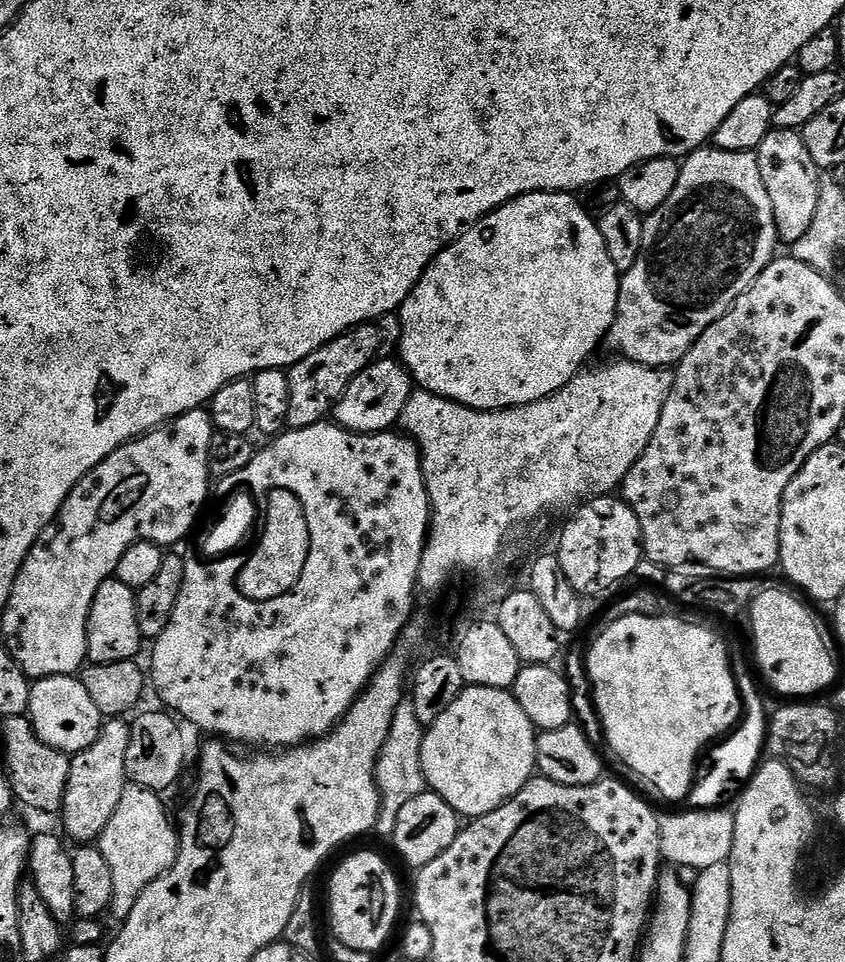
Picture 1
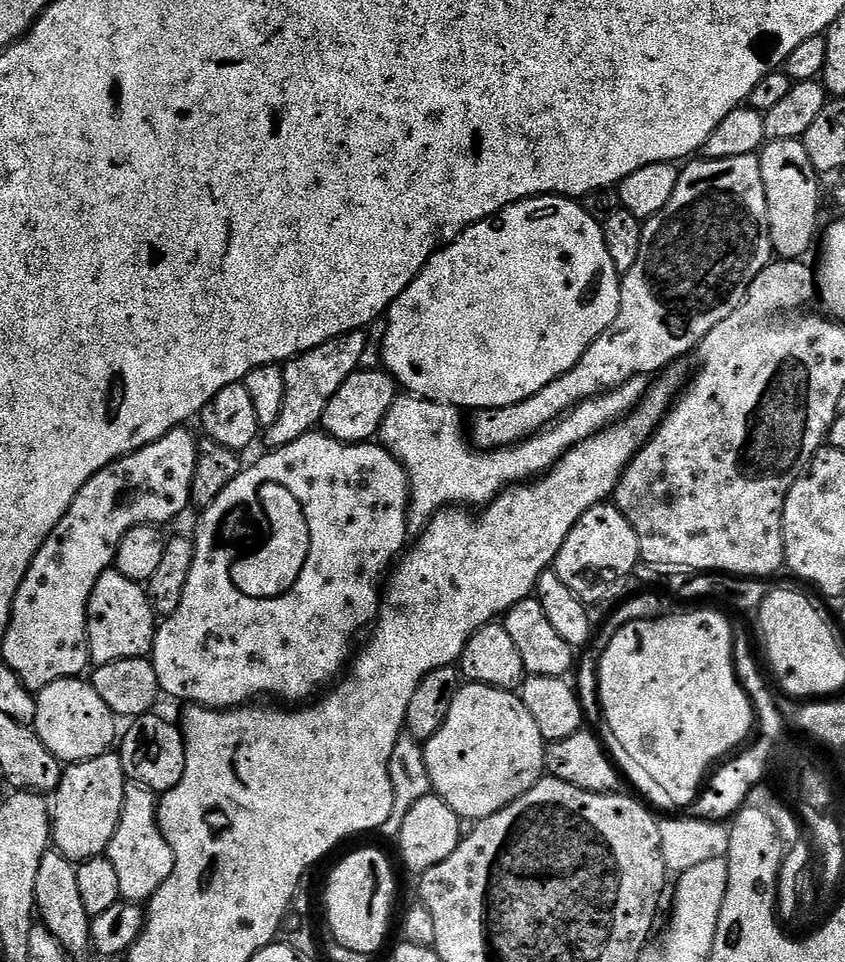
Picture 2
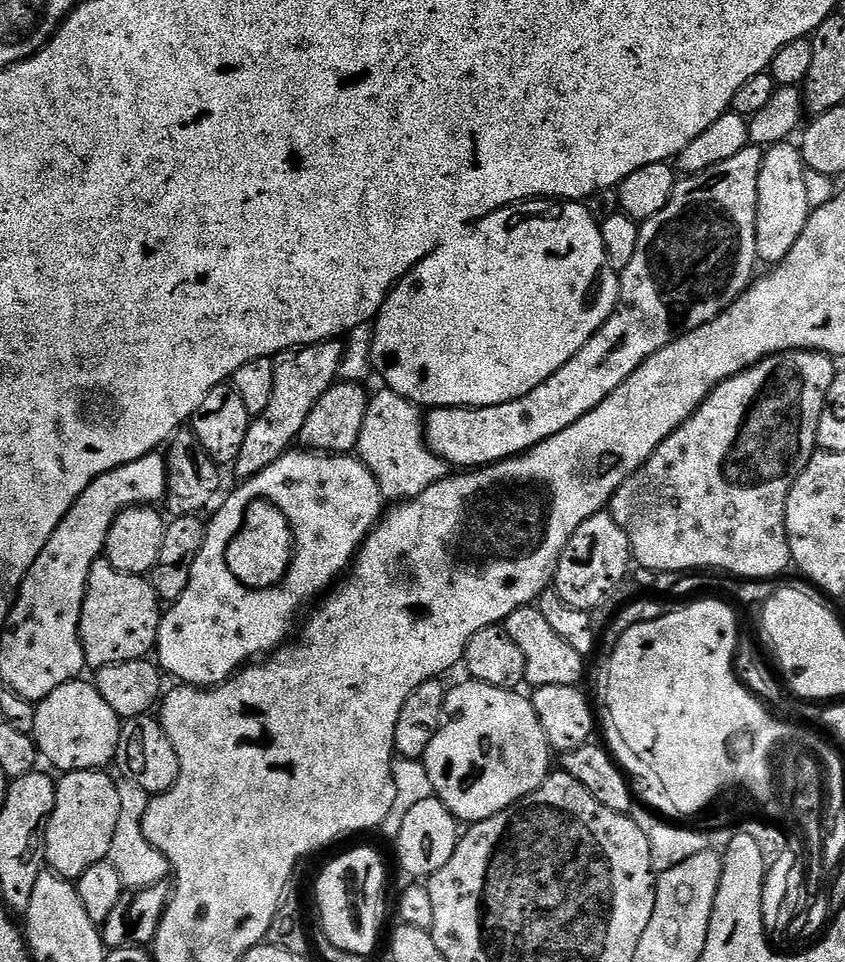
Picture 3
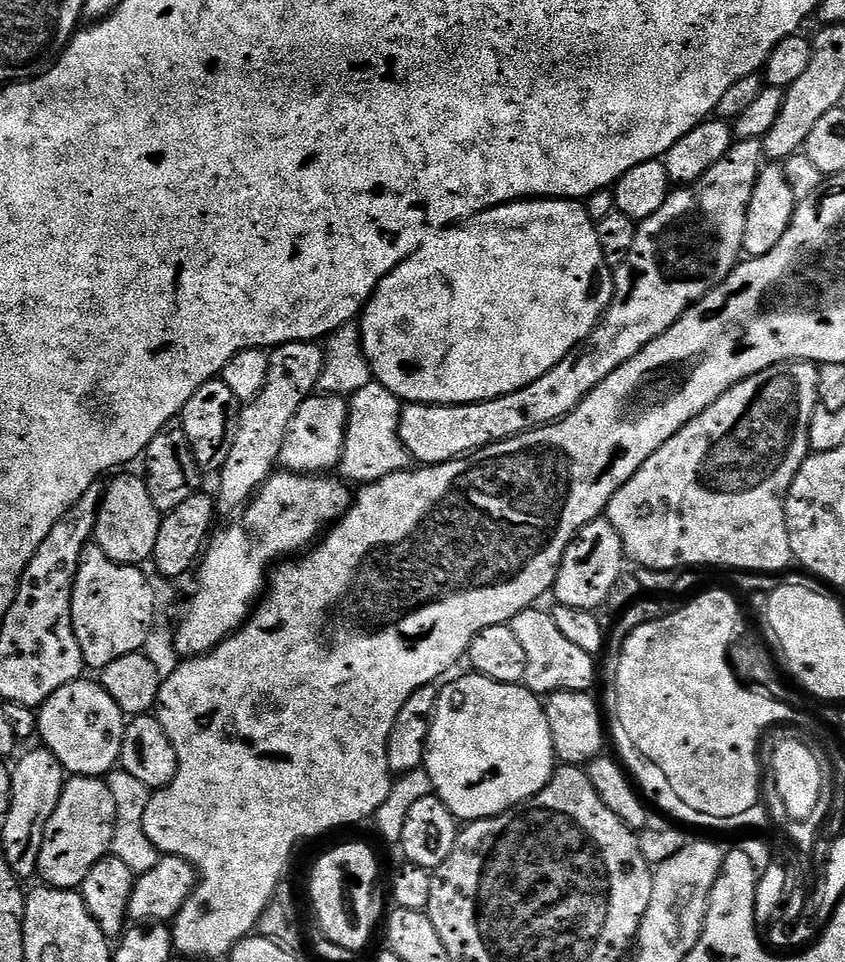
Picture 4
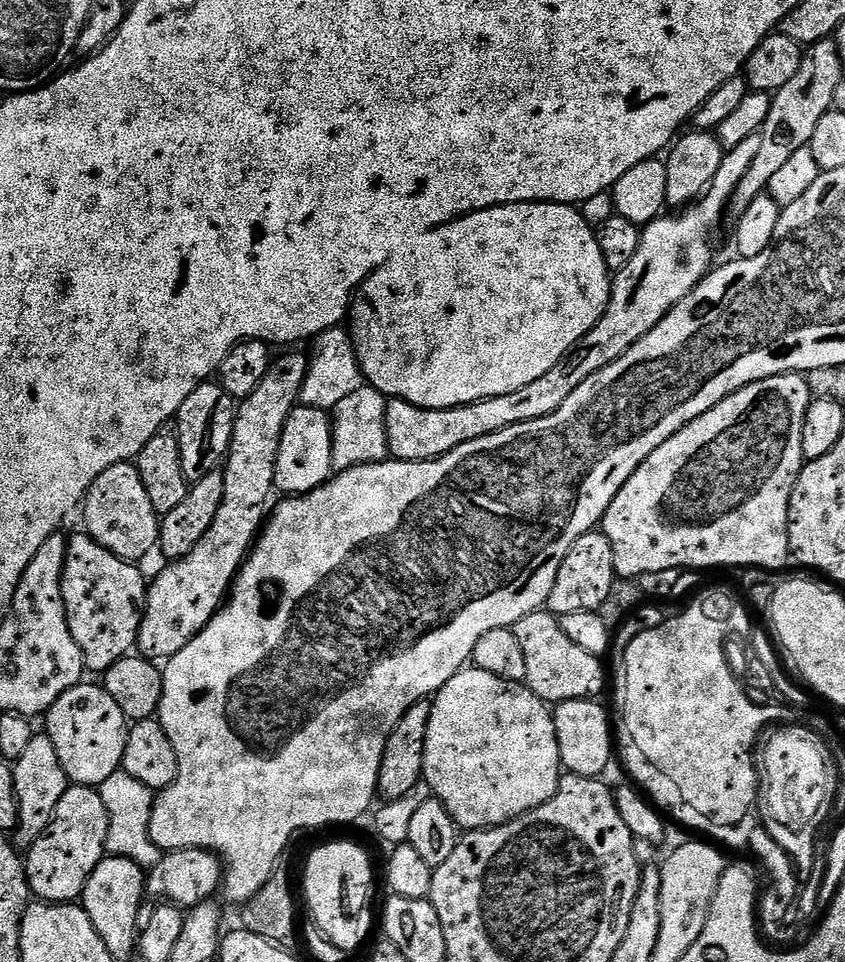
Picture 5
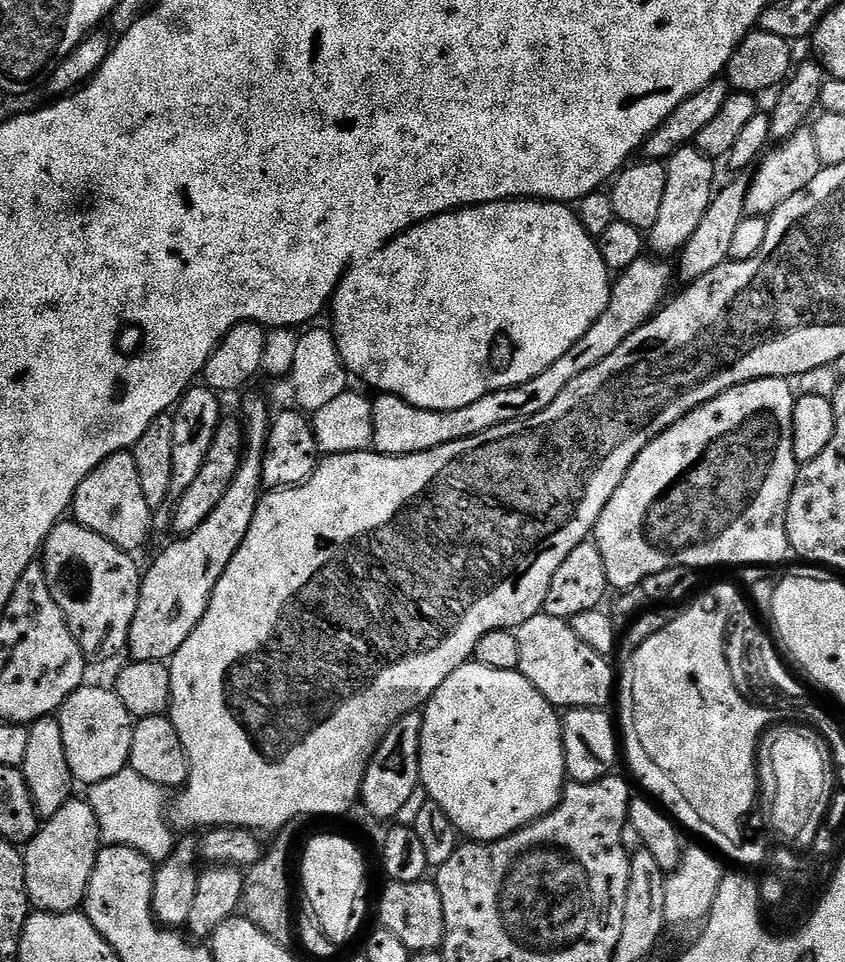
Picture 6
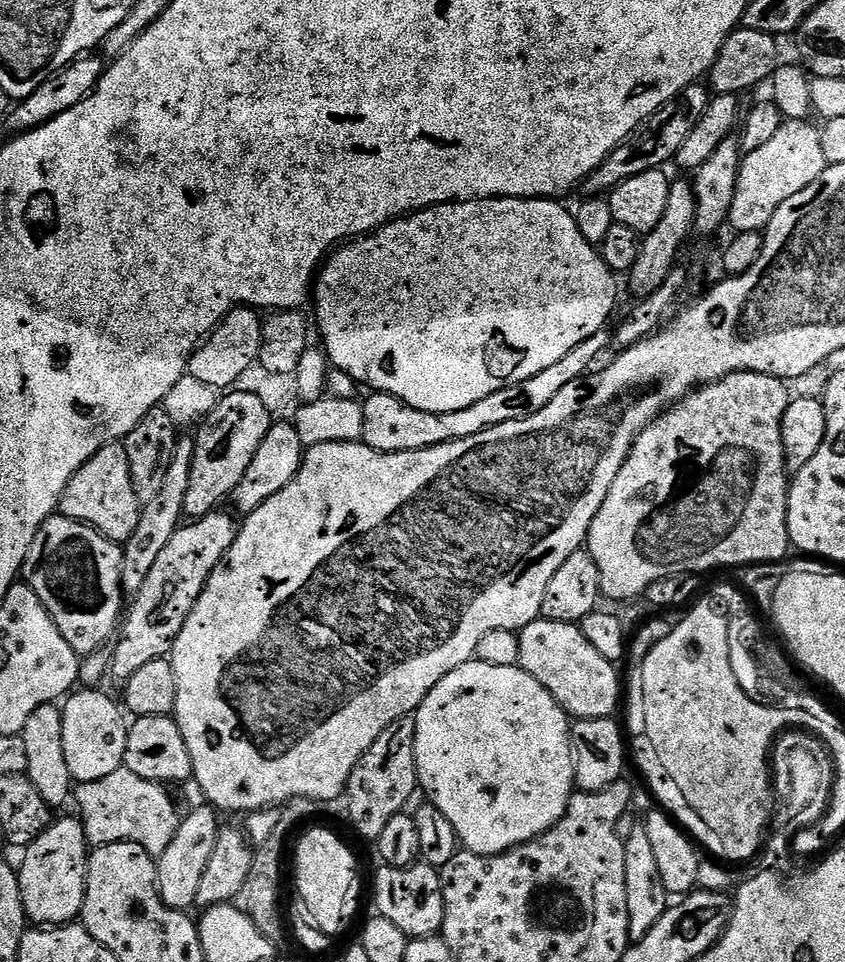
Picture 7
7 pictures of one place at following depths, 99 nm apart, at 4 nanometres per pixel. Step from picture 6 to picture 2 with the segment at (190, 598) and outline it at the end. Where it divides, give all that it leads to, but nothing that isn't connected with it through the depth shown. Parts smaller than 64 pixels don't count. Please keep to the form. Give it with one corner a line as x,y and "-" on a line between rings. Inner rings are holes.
367,331
347,332
314,350
303,352
301,356
296,356
283,365
286,399
282,402
282,410
274,426
263,429
262,432
262,440
268,443
269,449
286,446
319,425
326,406
330,406
330,398
338,394
338,386
342,386
342,382
346,382
346,378
350,378
350,374
361,367
360,358
368,341

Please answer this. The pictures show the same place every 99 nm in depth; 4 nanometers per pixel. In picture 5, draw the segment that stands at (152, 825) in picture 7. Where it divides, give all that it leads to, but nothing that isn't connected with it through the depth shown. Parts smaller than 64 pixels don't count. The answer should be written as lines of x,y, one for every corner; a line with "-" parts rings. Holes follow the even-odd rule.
121,770
110,774
106,782
99,784
98,791
102,803
106,805
106,814
110,818
110,826
106,834
107,855
130,858
130,862
145,870
152,868
162,855
161,848
150,838
153,789
142,786
138,778
130,778
130,774

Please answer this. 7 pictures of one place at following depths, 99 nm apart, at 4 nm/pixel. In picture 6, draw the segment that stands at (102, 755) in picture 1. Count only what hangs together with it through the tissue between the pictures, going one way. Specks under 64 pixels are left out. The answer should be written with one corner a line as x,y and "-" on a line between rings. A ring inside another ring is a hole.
87,799
67,800
58,814
47,817
30,843
23,845
28,903
42,912
75,912
83,905
90,874
102,841
94,810

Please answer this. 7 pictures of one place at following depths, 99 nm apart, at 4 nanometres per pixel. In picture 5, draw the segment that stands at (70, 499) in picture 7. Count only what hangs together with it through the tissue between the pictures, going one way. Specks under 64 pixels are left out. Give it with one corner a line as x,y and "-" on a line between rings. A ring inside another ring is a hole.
135,463
115,464
110,470
102,470
85,494
82,512
83,508
83,531
98,542
98,546
110,550
118,558
140,562
160,543
161,517
156,515
154,506
150,506
146,486
142,486
142,474
138,474

